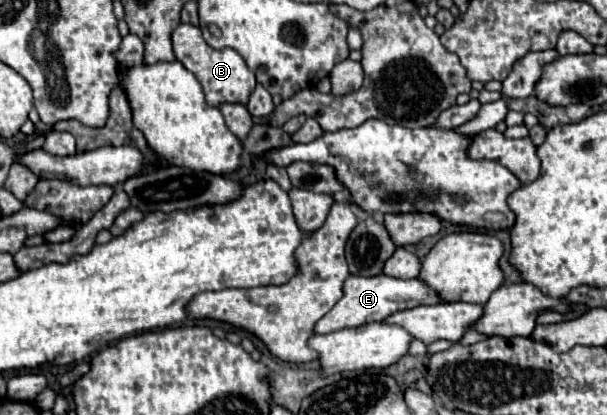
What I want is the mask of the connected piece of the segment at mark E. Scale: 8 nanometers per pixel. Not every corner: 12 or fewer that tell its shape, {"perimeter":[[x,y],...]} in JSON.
{"perimeter":[[350,276],[316,334],[444,302],[420,278]]}

